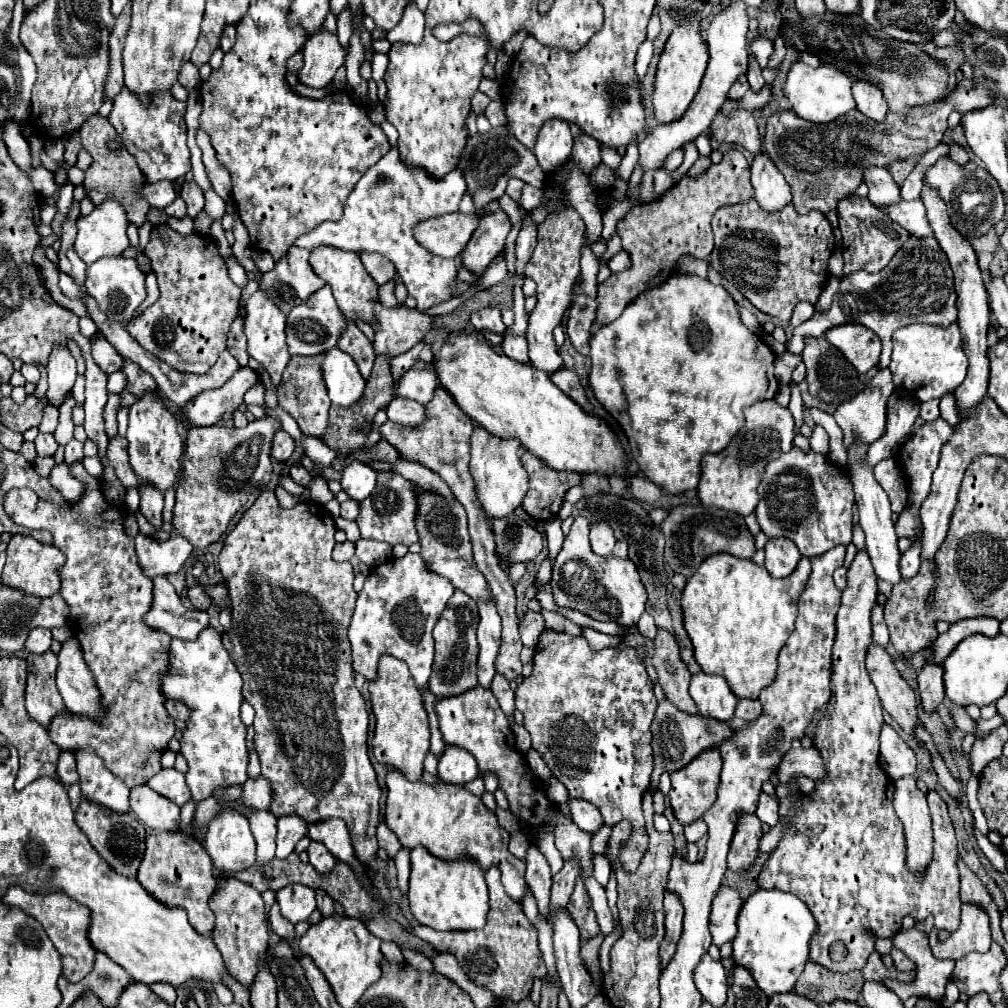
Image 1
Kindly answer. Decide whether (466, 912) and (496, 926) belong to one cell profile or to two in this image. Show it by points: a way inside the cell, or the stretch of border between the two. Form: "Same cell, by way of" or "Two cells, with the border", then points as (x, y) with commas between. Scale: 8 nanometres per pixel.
Two cells, with the border (421, 925), (438, 932), (481, 930), (486, 925), (489, 912), (489, 894), (485, 871)

